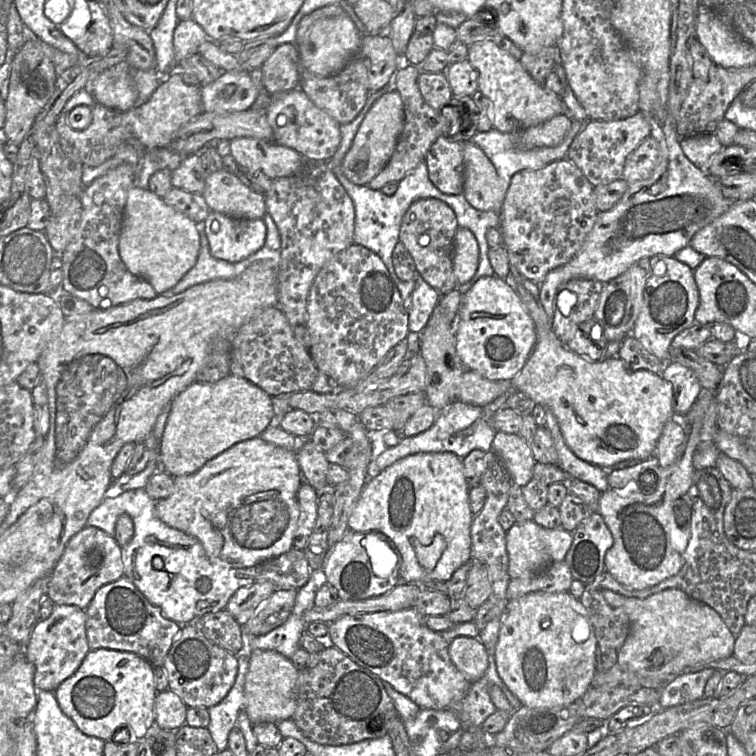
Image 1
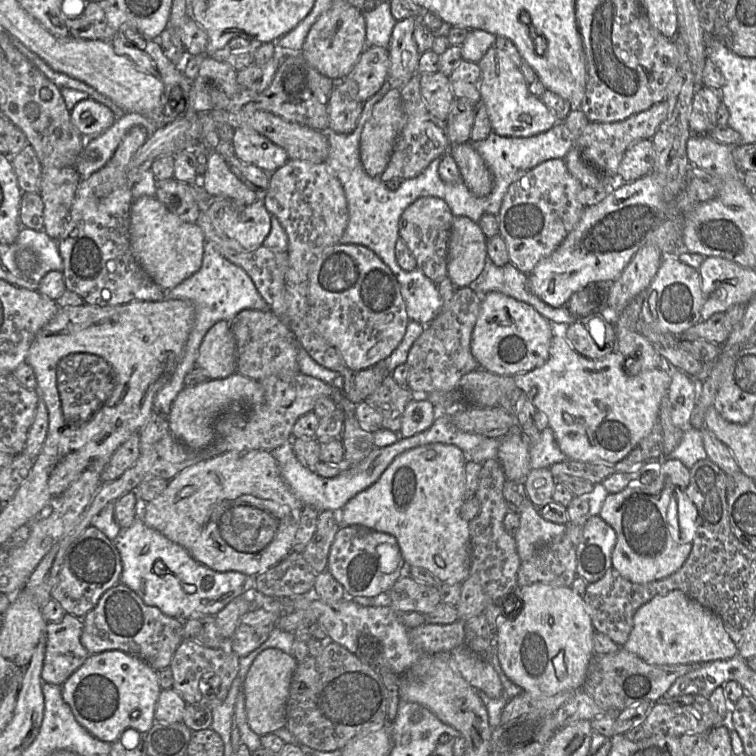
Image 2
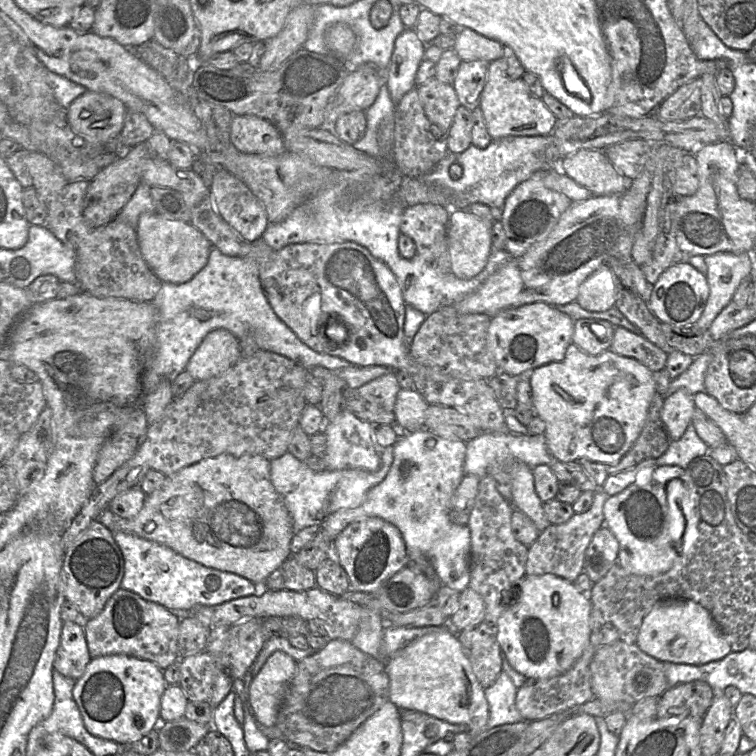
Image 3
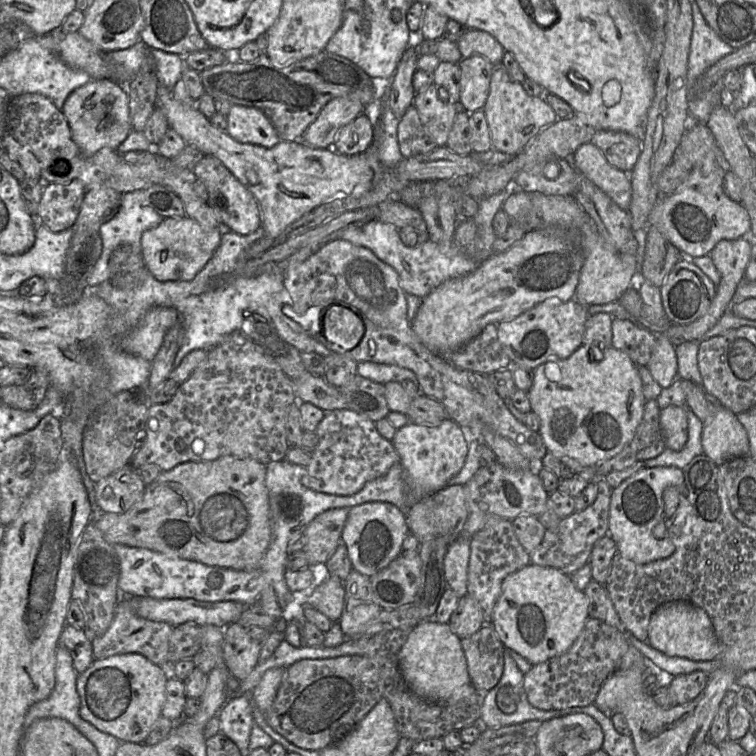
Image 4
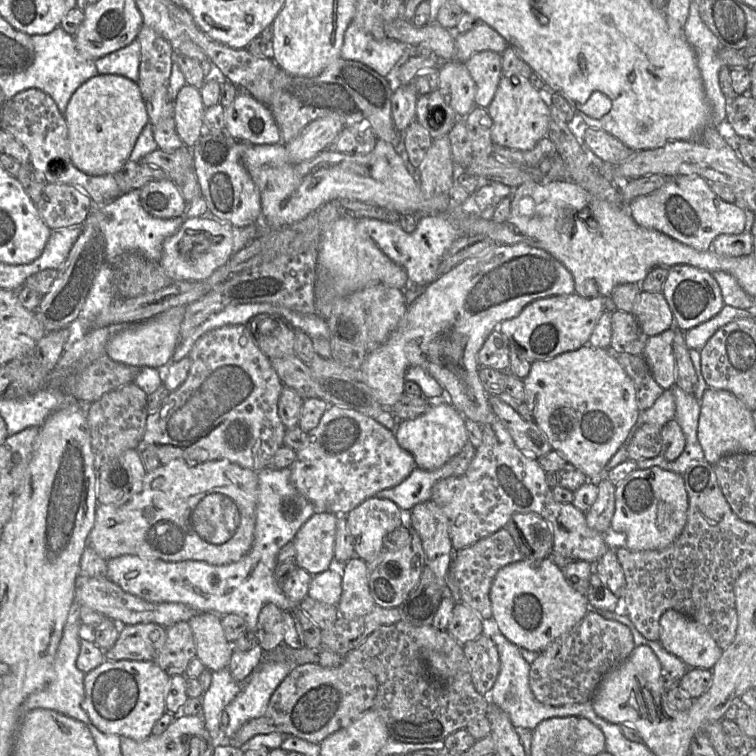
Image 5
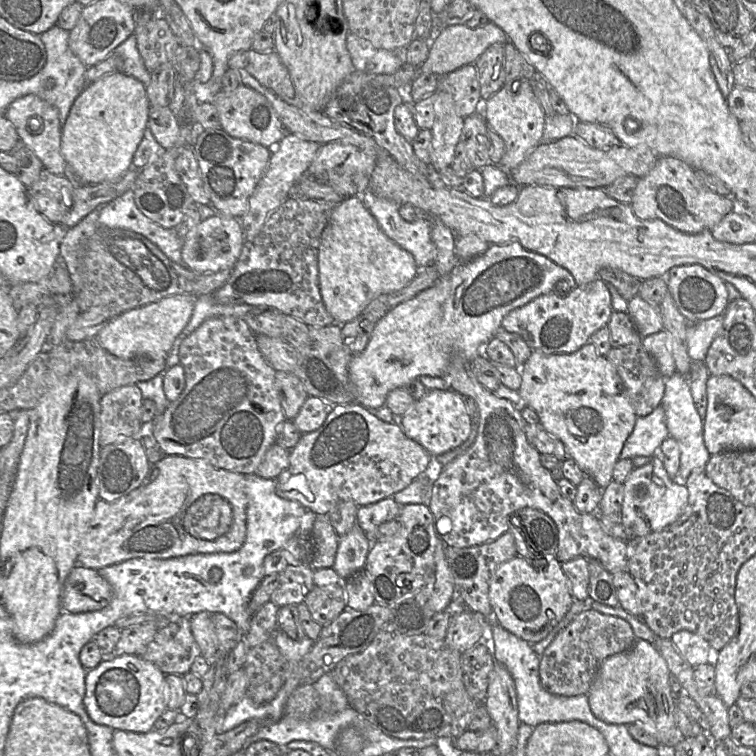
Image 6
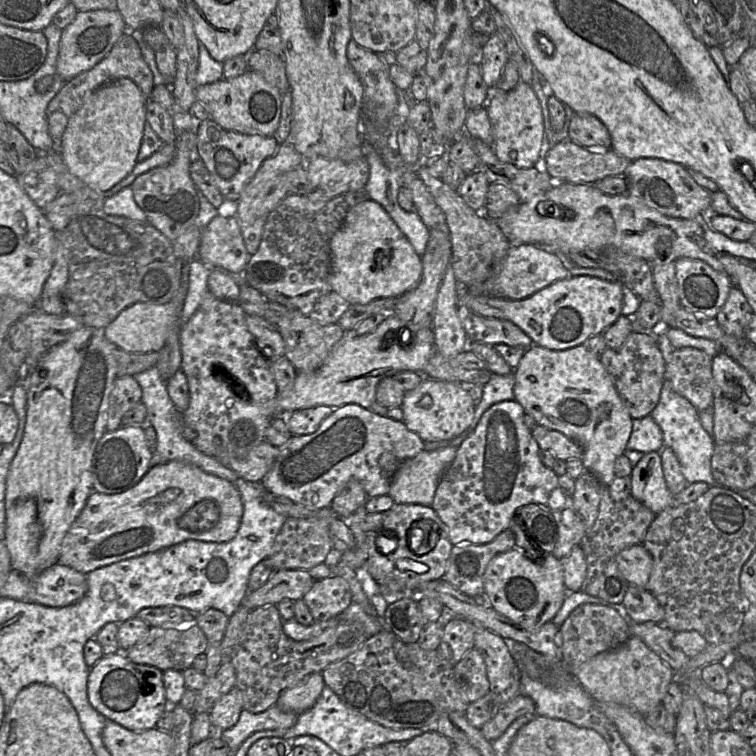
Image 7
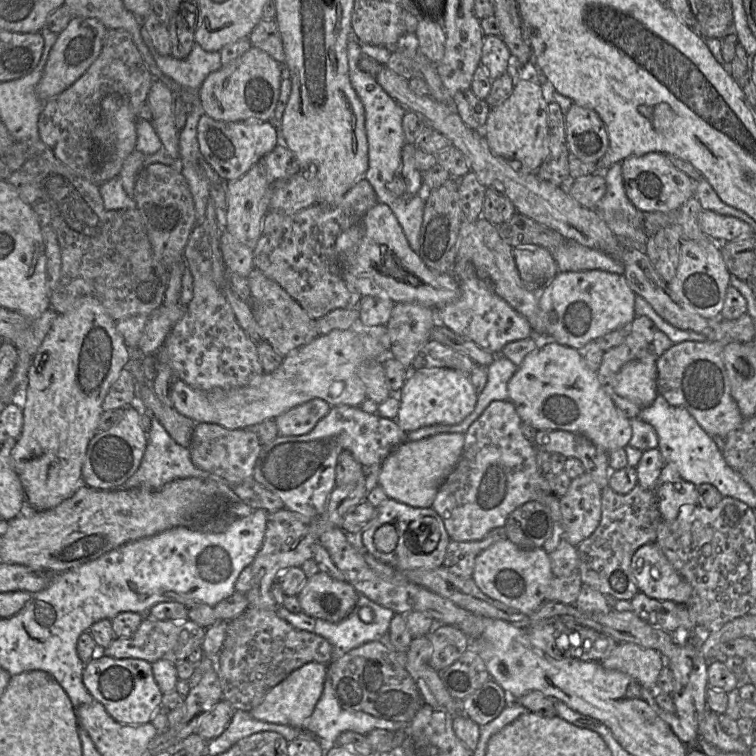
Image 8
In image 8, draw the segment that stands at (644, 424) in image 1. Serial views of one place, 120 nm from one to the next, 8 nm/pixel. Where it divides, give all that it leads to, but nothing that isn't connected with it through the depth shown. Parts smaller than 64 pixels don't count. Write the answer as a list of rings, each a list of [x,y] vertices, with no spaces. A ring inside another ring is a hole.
[[[555,341],[537,347],[526,355],[510,378],[508,395],[508,399],[514,404],[522,421],[531,424],[537,430],[564,430],[578,433],[608,453],[629,445],[632,436],[630,419],[614,405],[610,396],[600,385],[597,372],[591,371],[586,366],[581,351],[576,348]]]

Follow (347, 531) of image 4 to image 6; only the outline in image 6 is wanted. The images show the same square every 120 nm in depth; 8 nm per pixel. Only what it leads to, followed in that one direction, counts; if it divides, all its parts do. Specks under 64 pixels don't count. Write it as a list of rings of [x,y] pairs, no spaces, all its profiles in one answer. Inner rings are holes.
[[[393,497],[385,498],[376,503],[358,508],[356,523],[363,530],[370,543],[377,539],[378,527],[391,520],[398,519],[401,506]]]

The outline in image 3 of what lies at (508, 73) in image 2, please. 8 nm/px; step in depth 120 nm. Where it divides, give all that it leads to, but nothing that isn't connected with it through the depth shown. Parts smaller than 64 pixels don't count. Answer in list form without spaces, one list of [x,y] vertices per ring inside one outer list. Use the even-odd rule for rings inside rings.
[[[503,57],[488,64],[479,107],[492,140],[513,136],[550,135],[558,124],[554,114],[540,98],[530,93],[522,78],[514,79],[508,75],[507,62]]]

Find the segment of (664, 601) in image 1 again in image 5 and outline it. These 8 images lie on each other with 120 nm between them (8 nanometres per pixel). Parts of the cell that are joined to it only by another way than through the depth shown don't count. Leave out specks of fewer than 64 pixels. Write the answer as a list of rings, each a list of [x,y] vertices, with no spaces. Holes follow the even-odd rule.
[[[676,610],[665,611],[659,621],[659,643],[690,668],[711,670],[723,650],[701,623]]]

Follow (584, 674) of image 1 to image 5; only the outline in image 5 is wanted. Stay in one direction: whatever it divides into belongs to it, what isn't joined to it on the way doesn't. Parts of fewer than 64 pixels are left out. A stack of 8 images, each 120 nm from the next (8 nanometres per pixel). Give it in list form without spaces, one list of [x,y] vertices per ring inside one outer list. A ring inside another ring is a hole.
[[[550,557],[523,559],[502,567],[492,582],[490,600],[495,628],[519,648],[537,652],[577,626],[590,610],[587,595],[567,583]]]

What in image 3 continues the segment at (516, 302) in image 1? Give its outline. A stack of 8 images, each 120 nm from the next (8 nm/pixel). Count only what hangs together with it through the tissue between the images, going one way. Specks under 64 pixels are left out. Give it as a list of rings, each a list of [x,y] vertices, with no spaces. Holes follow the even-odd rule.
[[[534,302],[508,308],[491,317],[487,335],[487,347],[499,371],[513,376],[529,372],[534,368],[564,359],[567,347],[572,343],[574,320],[566,313],[545,302]]]

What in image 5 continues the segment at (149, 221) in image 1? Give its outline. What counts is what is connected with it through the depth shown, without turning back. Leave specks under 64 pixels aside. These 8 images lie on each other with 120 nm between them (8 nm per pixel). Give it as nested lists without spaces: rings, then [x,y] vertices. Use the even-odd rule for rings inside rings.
[[[203,216],[184,218],[177,232],[163,242],[159,261],[173,282],[202,281],[225,265],[233,252],[233,226],[217,219]]]

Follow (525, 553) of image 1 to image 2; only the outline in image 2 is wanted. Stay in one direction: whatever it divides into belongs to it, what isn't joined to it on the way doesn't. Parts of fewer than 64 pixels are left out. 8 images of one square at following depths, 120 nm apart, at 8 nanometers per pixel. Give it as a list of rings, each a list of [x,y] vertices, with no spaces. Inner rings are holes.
[[[530,500],[525,503],[519,516],[519,528],[513,537],[521,561],[529,559],[539,545],[561,536],[566,530],[565,524],[545,520]]]

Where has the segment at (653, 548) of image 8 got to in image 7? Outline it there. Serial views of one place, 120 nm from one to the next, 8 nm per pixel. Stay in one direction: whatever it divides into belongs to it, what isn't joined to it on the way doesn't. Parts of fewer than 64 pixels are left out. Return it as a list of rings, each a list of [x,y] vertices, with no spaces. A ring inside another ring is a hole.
[[[642,544],[623,549],[616,556],[616,562],[630,584],[646,589],[652,571],[652,557]]]

